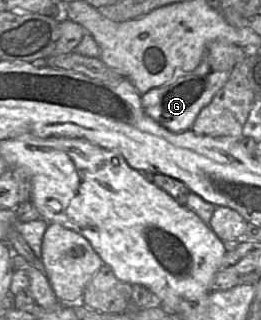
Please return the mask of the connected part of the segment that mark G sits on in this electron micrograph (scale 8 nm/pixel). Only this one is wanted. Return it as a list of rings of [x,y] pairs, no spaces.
[[[225,40],[208,42],[201,63],[193,71],[141,95],[144,111],[171,132],[190,130],[202,108],[210,103],[217,91],[227,82],[234,66],[245,57],[245,50],[236,44]]]

